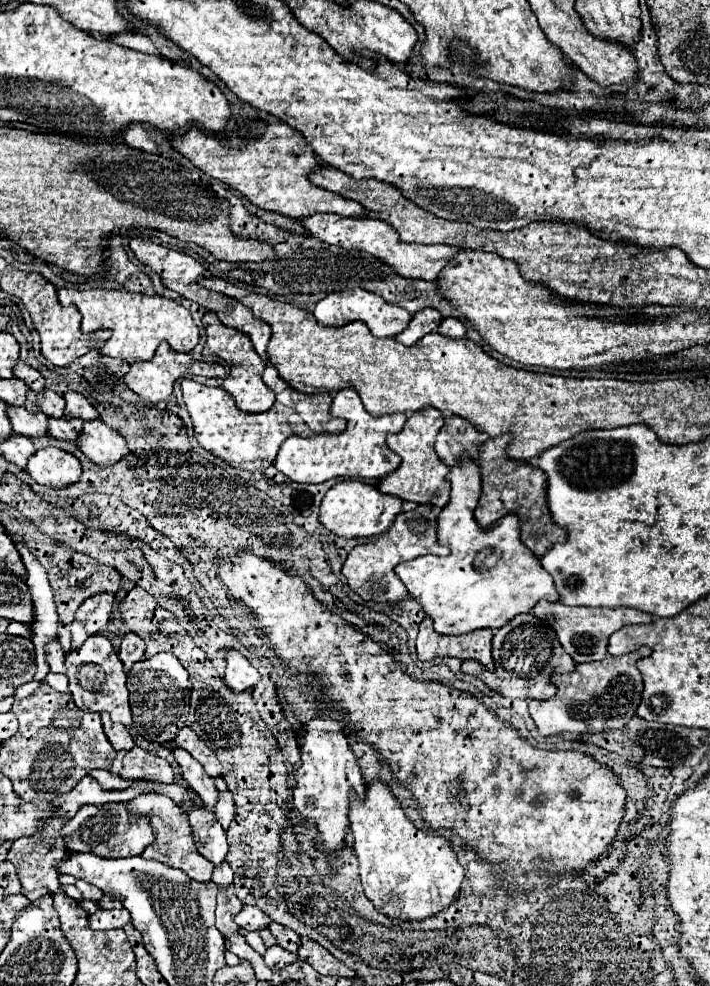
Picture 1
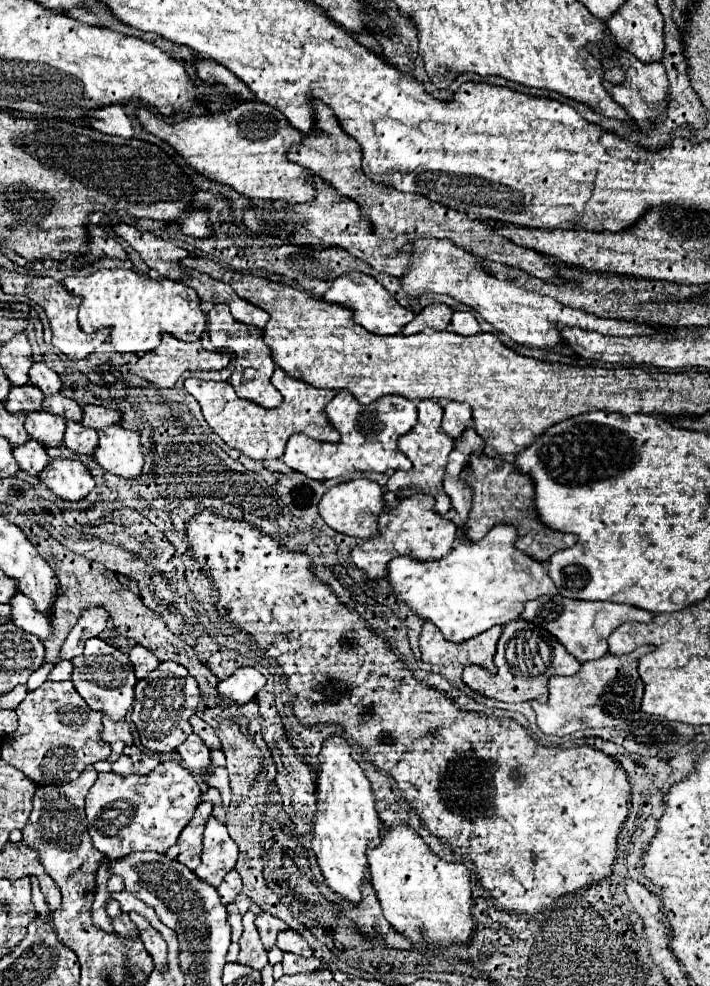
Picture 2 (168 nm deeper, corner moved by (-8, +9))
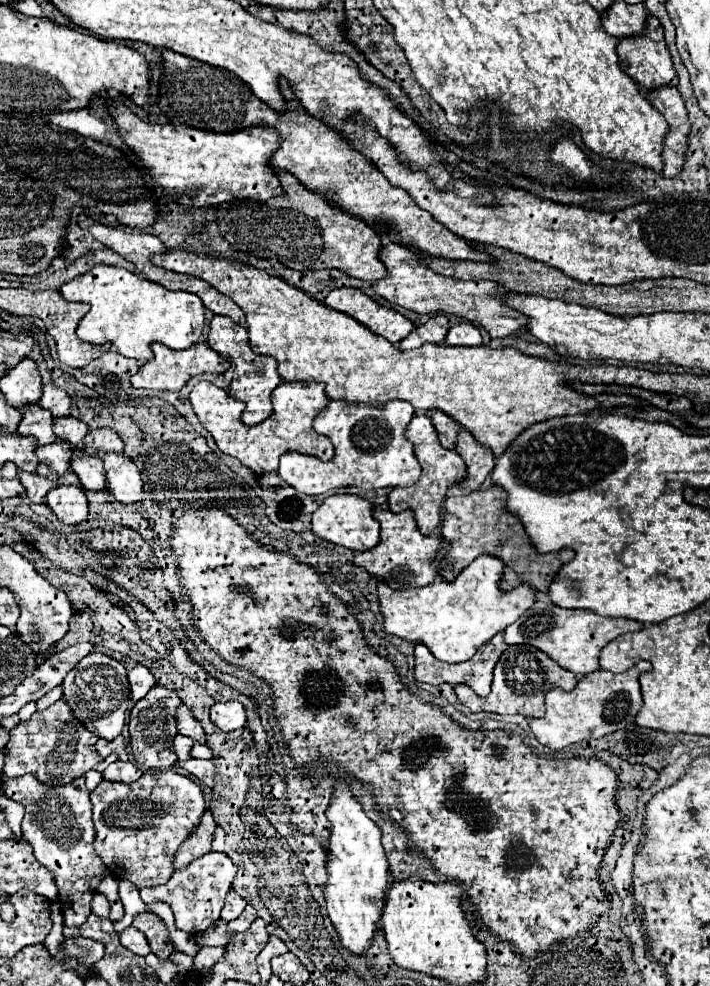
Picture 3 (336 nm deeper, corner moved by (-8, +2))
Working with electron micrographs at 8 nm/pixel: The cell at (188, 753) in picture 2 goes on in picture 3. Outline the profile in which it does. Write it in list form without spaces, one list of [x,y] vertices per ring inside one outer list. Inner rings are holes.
[[[180,733],[174,737],[172,747],[174,747],[174,753],[178,755],[178,761],[190,759],[190,749],[192,749],[192,745],[194,745],[194,739],[190,739],[190,737],[184,737],[184,735],[180,735]]]

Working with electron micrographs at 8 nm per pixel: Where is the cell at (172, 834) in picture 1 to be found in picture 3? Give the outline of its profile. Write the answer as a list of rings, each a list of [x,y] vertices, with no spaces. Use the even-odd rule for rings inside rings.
[[[206,811],[200,825],[196,827],[196,831],[178,847],[176,857],[174,857],[174,867],[182,869],[182,867],[190,865],[194,859],[206,855],[210,851],[210,845],[214,839],[214,829],[216,829],[216,823],[212,819],[212,813]]]

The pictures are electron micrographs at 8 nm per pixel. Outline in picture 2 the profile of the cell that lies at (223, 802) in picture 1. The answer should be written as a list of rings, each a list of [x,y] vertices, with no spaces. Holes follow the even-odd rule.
[[[212,766],[212,776],[210,776],[210,778],[204,778],[204,782],[206,782],[208,786],[214,786],[214,788],[222,794],[224,810],[228,810],[228,806],[230,806],[230,798],[232,798],[232,792],[230,792],[230,778],[228,778],[226,768]]]

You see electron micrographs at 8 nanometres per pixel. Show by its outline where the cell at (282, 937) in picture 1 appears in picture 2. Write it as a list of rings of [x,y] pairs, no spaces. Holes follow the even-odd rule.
[[[282,930],[278,934],[278,940],[276,940],[278,948],[284,950],[284,952],[292,952],[292,954],[298,954],[298,956],[312,956],[312,948],[310,944],[302,938],[300,932],[296,930]]]

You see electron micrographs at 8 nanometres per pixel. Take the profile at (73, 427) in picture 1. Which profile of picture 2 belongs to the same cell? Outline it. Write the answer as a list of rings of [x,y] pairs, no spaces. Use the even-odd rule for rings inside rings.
[[[68,420],[66,422],[66,434],[64,434],[64,444],[78,452],[78,454],[90,454],[94,452],[96,444],[98,444],[98,432],[94,432],[94,428],[86,428],[80,422]]]

